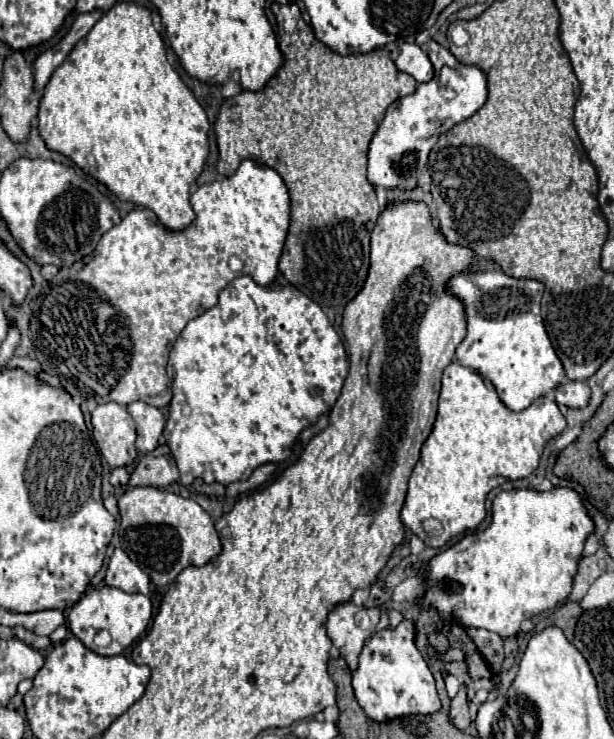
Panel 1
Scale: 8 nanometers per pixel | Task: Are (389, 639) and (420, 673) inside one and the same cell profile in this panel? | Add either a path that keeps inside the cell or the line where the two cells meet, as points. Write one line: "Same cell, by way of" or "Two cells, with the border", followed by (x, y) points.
Same cell, by way of (419, 672)

